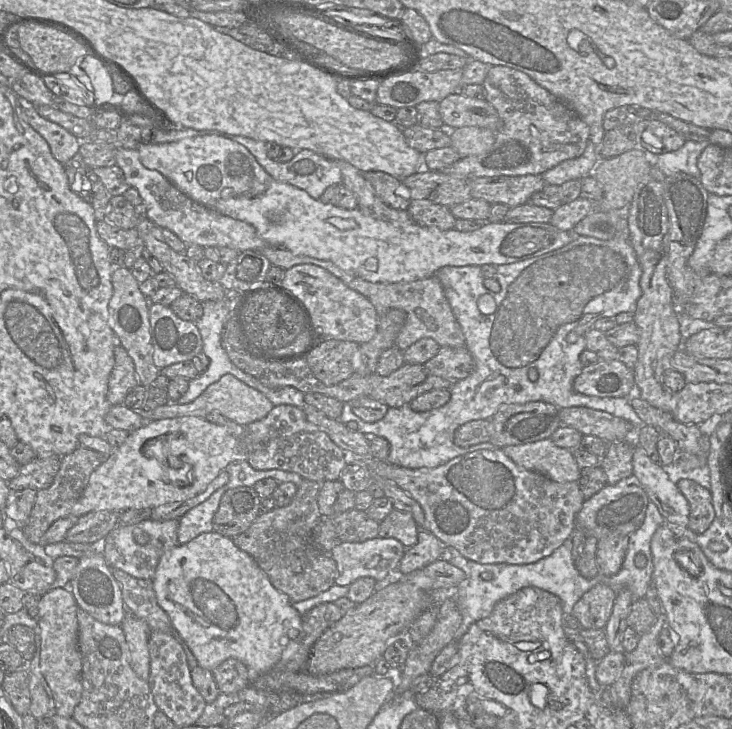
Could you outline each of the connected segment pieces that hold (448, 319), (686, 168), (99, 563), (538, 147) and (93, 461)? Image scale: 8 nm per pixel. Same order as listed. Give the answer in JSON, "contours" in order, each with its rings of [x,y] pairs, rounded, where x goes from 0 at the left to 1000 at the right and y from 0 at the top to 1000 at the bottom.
{"contours":[[[[365,336],[357,340],[357,347],[365,353],[372,364],[381,365],[389,370],[408,362],[428,362],[445,369],[477,395],[497,405],[510,417],[516,431],[516,444],[519,433],[531,424],[541,422],[553,427],[553,444],[540,466],[540,473],[549,481],[553,481],[575,464],[590,464],[601,475],[633,476],[637,473],[631,451],[608,406],[601,384],[594,377],[560,387],[510,388],[471,373],[452,358],[417,350],[403,350],[389,340]]],[[[937,192],[926,206],[889,215],[892,226],[898,228],[908,241],[932,236],[955,246],[956,233],[952,221],[967,198],[969,193]]],[[[141,760],[113,764],[107,768],[107,774],[96,794],[96,811],[107,833],[139,855],[164,859],[175,840],[167,823],[164,804],[156,794]]],[[[673,89],[658,114],[664,139],[680,154],[684,176],[678,181],[672,202],[653,213],[630,215],[613,229],[600,233],[613,240],[646,246],[678,241],[739,240],[766,222],[796,211],[806,188],[805,173],[775,143],[732,114],[720,102],[691,91]]],[[[107,613],[102,619],[83,630],[83,639],[70,667],[51,674],[49,684],[38,717],[31,724],[34,735],[45,745],[56,745],[56,738],[66,724],[79,712],[96,706],[101,691],[115,675],[124,649],[146,626],[117,613]]]]}

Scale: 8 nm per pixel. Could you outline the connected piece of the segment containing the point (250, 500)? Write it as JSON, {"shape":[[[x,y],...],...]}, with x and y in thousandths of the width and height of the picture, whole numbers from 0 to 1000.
{"shape":[[[344,668],[309,674],[291,713],[291,728],[314,738],[336,728],[355,706],[355,682]]]}

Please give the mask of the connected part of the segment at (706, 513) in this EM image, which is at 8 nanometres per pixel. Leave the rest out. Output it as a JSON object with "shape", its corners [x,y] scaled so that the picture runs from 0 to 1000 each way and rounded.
{"shape":[[[923,656],[923,665],[943,694],[939,724],[949,733],[962,731],[977,712],[970,672],[945,657]]]}

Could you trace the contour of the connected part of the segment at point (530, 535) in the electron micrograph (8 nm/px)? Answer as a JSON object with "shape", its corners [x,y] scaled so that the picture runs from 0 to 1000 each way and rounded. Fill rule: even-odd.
{"shape":[[[678,615],[675,617],[652,617],[634,624],[627,624],[594,642],[555,642],[534,636],[530,632],[512,630],[508,626],[481,628],[477,626],[477,630],[482,630],[481,634],[493,634],[505,647],[512,647],[523,654],[540,660],[545,668],[548,668],[575,693],[581,706],[581,723],[575,723],[575,726],[587,728],[609,749],[622,750],[634,764],[657,774],[724,774],[750,763],[773,741],[780,738],[786,724],[787,706],[794,700],[799,686],[791,668],[791,660],[764,663],[735,647],[719,645],[699,632],[684,615]]]}

